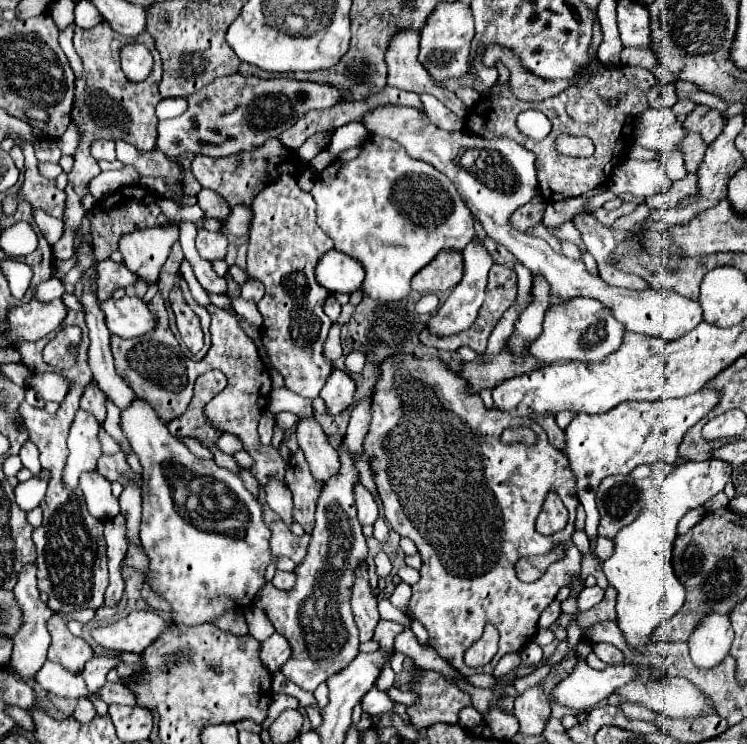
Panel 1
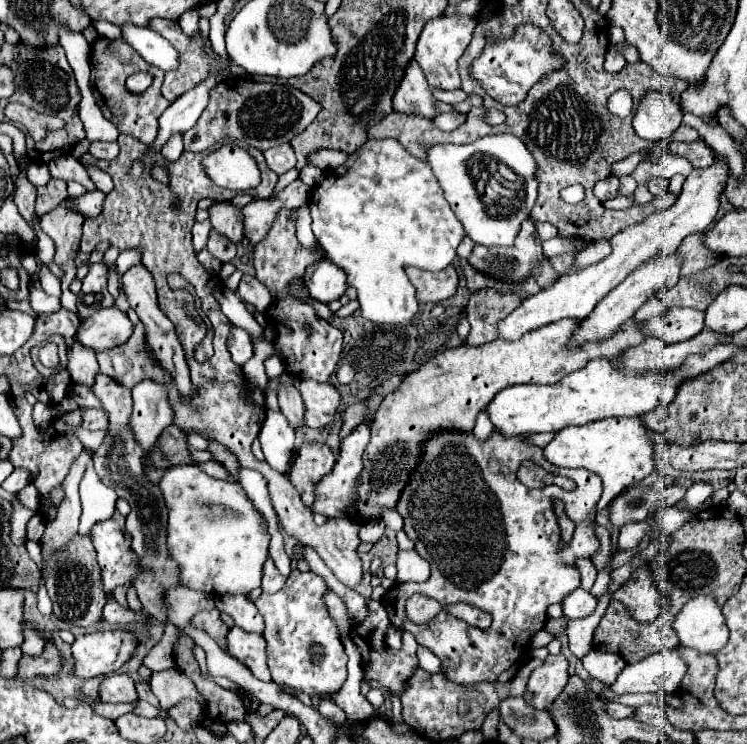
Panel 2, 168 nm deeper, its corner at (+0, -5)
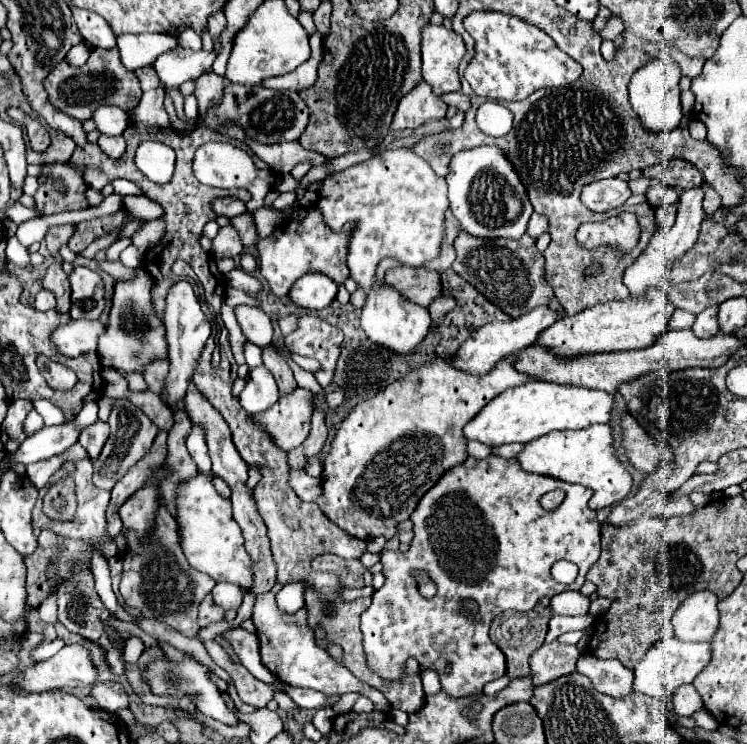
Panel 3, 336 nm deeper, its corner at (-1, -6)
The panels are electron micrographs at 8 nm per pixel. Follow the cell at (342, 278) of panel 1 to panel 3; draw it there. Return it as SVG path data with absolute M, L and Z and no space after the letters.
M308 272L302 278L298 278L298 282L294 282L288 296L298 306L322 310L336 300L336 292L338 284L332 278L320 272Z

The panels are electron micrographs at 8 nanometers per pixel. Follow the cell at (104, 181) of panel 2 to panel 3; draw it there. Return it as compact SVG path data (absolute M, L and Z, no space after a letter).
M114 180L112 186L116 194L138 194L138 196L142 194L142 190L136 184L132 184L130 180Z

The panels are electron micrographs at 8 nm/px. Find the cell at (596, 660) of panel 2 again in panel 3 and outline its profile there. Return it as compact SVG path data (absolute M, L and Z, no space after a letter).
M582 654L576 662L576 670L590 678L598 692L614 698L622 698L632 692L632 670L618 660L602 660L592 654Z

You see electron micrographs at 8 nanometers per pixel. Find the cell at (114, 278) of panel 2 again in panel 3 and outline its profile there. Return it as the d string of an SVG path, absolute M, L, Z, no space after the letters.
M122 238L122 240L114 242L114 244L106 250L106 260L118 260L120 252L122 252L126 246L130 246L130 244L132 244L132 242L130 242L130 238Z

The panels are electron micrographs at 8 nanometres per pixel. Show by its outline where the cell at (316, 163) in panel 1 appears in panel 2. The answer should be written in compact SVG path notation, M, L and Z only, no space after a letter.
M305 167L299 171L299 181L303 181L309 187L315 187L321 181L321 169L319 167Z

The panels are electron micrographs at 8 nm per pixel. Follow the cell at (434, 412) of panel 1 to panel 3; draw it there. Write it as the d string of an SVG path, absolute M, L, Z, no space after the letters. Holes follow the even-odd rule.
M468 456L460 466L446 470L442 478L420 498L418 508L414 510L414 540L410 550L388 552L384 549L380 556L386 582L374 592L372 604L362 614L360 626L368 666L384 680L396 680L402 674L406 658L414 656L422 670L434 668L440 674L442 690L454 698L480 694L486 682L502 678L506 674L506 656L490 640L490 622L504 610L528 612L540 604L544 596L552 598L564 590L580 590L586 580L586 572L600 558L600 522L596 520L596 512L588 506L592 494L594 492L590 488L580 484L566 484L558 478L530 474L522 470L516 458L506 460L502 456L488 456L486 460L476 460ZM556 488L564 490L566 498L560 508L548 512L540 506L540 498ZM562 558L578 564L580 568L578 578L572 584L558 584L550 576L552 564ZM416 572L426 572L432 578L438 588L434 598L426 600L418 596ZM464 598L472 598L480 604L480 612L476 616L462 610L460 602Z

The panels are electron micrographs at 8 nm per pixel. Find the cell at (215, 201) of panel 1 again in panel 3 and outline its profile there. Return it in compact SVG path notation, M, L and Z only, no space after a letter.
M250 212L230 218L230 224L236 228L244 246L254 246L256 244L256 226L254 226L254 218L252 218Z

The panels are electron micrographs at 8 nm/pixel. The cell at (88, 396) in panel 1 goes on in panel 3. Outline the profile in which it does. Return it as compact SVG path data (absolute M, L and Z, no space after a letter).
M98 420L98 422L90 424L88 428L84 428L84 430L80 432L78 442L88 450L88 454L90 454L92 458L96 458L96 456L100 454L102 446L104 446L106 438L108 438L108 432L110 432L110 430L108 430L108 424L102 422L102 420Z

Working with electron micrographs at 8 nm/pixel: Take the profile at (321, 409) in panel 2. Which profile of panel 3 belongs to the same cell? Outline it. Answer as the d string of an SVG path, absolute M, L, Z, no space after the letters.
M296 388L290 396L282 396L272 408L254 414L268 434L284 450L300 446L310 432L310 420L314 412L314 394L306 388Z

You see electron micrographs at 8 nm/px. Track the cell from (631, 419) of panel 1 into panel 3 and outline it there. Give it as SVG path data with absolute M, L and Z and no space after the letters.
M594 424L584 430L554 430L534 442L528 442L518 454L518 462L526 472L546 474L564 482L592 488L592 510L614 506L632 490L632 472L616 456L610 424Z

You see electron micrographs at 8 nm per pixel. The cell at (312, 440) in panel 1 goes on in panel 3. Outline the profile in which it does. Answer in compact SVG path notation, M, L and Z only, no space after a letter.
M268 346L262 350L262 360L264 366L272 372L280 394L290 394L296 390L296 380L292 376L292 370L288 368L288 364L278 356L278 352L274 350L274 346Z

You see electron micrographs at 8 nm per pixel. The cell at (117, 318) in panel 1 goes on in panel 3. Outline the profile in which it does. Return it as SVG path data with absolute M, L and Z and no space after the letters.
M70 320L66 326L58 326L52 334L52 342L64 356L80 356L98 350L98 336L106 332L106 326L98 320Z

